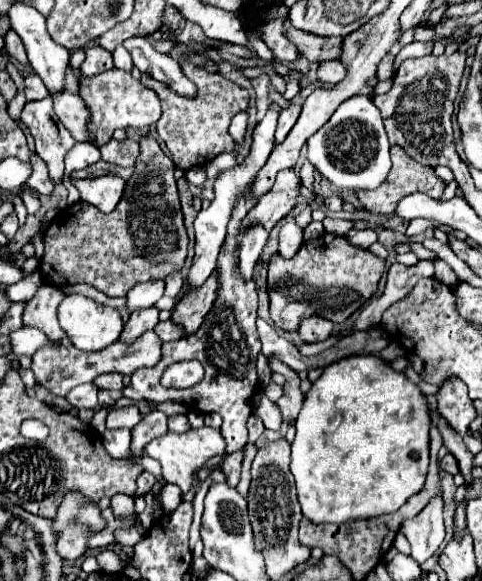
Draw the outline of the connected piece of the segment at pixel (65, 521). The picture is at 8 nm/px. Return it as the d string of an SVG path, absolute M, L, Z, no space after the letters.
M70 493L64 497L64 501L60 503L58 507L58 515L54 519L54 529L60 533L58 537L58 553L62 559L70 559L70 561L76 561L84 555L84 551L88 549L86 545L86 535L88 535L88 529L86 525L90 525L94 531L100 531L104 527L104 521L100 517L100 509L88 501L84 501L84 497L80 493Z

